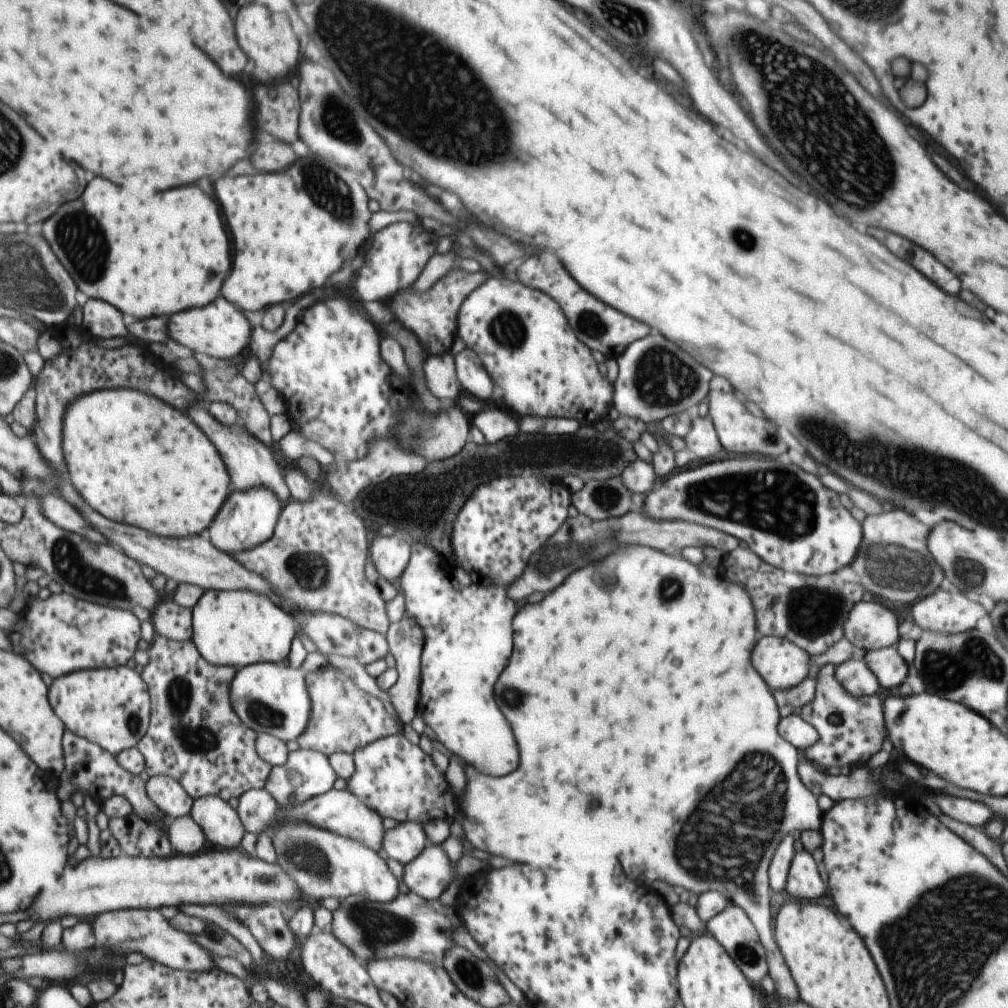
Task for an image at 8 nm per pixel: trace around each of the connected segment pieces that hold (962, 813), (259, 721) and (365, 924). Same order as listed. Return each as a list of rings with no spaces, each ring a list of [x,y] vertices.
[[[943,793],[943,796],[935,798],[935,804],[941,808],[945,816],[975,828],[982,828],[988,820],[995,818],[983,802],[973,802],[967,798],[945,796]]]
[[[318,650],[307,653],[307,660],[297,670],[277,663],[259,663],[239,667],[231,682],[231,704],[235,714],[258,734],[272,734],[285,742],[297,741],[311,723],[313,700],[309,690],[309,672],[326,667],[326,658]]]
[[[404,891],[391,902],[347,898],[333,911],[331,931],[339,942],[343,942],[366,966],[375,958],[407,957],[421,962],[440,963],[443,954],[451,950],[455,943],[451,939],[451,928],[462,927],[454,906],[444,906],[439,898],[423,900],[413,892]]]

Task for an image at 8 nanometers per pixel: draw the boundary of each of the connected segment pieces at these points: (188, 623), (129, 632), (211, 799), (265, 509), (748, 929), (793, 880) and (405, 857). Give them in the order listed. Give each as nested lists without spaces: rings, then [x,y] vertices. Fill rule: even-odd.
[[[172,600],[160,601],[150,612],[154,632],[174,641],[187,641],[193,638],[193,610]]]
[[[65,590],[50,594],[44,600],[36,600],[34,605],[33,602],[25,605],[18,616],[10,629],[2,630],[11,644],[11,650],[23,655],[33,654],[33,658],[26,658],[53,679],[78,670],[123,666],[135,656],[137,644],[141,642],[141,622],[133,612],[78,599]],[[17,630],[19,642],[25,646],[19,646]]]
[[[206,796],[194,801],[191,816],[201,825],[209,846],[226,850],[240,848],[245,826],[236,808],[219,796]]]
[[[267,486],[251,488],[251,490],[245,490],[245,492],[234,490],[231,496],[226,498],[223,510],[219,512],[219,516],[211,524],[209,532],[205,532],[205,534],[215,548],[219,548],[221,552],[234,557],[237,552],[257,548],[257,546],[265,544],[267,540],[274,537],[275,528],[277,528],[277,522],[281,518],[284,506],[285,504],[277,496],[277,492],[267,488]]]
[[[727,904],[719,914],[715,914],[707,920],[704,924],[705,929],[708,931],[709,936],[713,936],[721,946],[723,950],[727,951],[731,960],[735,963],[735,966],[743,972],[743,976],[749,980],[749,982],[761,982],[767,974],[767,963],[764,955],[763,947],[759,942],[759,937],[753,924],[749,922],[749,918],[745,916],[745,912],[741,908],[733,904]]]
[[[803,849],[791,858],[785,892],[799,900],[827,901],[827,888],[817,873],[810,850]]]
[[[400,822],[383,834],[381,850],[385,850],[389,858],[404,865],[421,854],[427,846],[426,841],[421,822]]]

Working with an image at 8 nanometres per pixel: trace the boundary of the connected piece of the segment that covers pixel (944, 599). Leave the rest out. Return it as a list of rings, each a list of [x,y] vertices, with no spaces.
[[[935,590],[919,599],[911,608],[913,623],[920,630],[957,634],[975,628],[975,620],[984,610],[977,600],[973,600],[959,590]]]

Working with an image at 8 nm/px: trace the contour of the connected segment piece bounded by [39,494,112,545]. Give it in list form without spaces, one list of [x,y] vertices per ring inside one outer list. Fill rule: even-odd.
[[[49,494],[49,496],[41,498],[39,502],[43,506],[45,516],[61,526],[63,530],[81,534],[81,536],[85,536],[85,538],[91,539],[96,543],[112,544],[109,538],[105,538],[99,530],[95,530],[91,526],[91,522],[87,522],[83,518],[83,514],[69,500]]]

